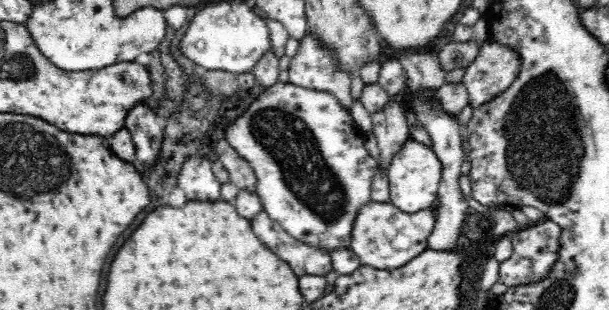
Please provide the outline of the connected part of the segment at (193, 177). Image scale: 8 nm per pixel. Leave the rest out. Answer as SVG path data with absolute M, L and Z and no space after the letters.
M189 156L183 162L180 174L178 174L178 186L184 190L188 196L186 200L212 200L218 202L222 200L221 184L210 169L212 163L210 158L200 158L200 156Z

